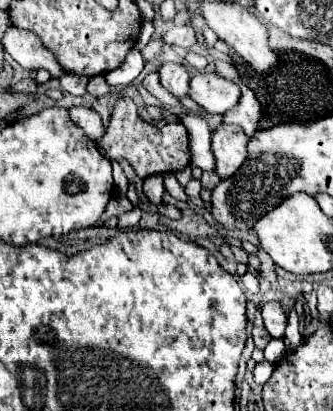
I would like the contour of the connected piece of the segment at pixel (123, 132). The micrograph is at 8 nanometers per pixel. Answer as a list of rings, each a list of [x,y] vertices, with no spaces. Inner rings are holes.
[[[119,97],[113,113],[111,113],[111,121],[109,127],[103,135],[101,143],[101,153],[109,159],[125,159],[135,173],[145,179],[149,175],[159,175],[159,173],[175,173],[181,171],[183,167],[187,167],[191,162],[191,155],[189,152],[189,138],[187,129],[183,123],[179,121],[171,121],[165,123],[163,127],[155,127],[145,123],[139,113],[137,113],[137,105],[133,103],[133,99],[129,97]],[[121,111],[125,111],[121,115]],[[151,137],[151,139],[149,139]]]

